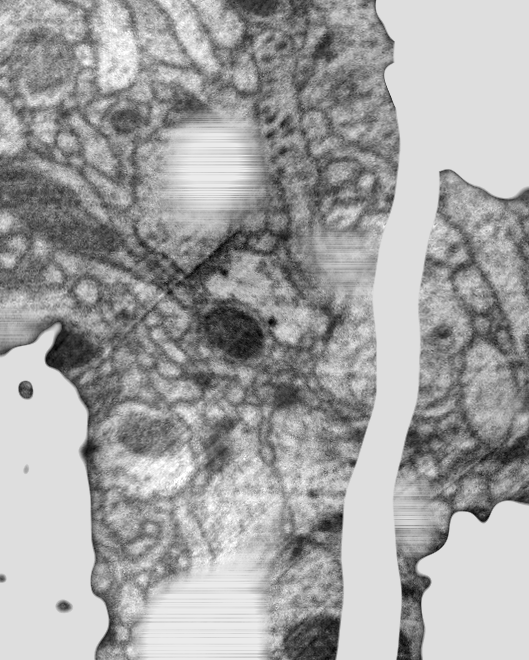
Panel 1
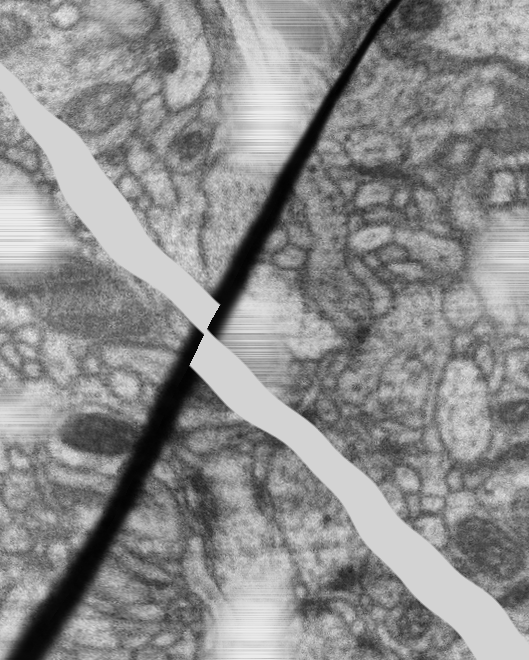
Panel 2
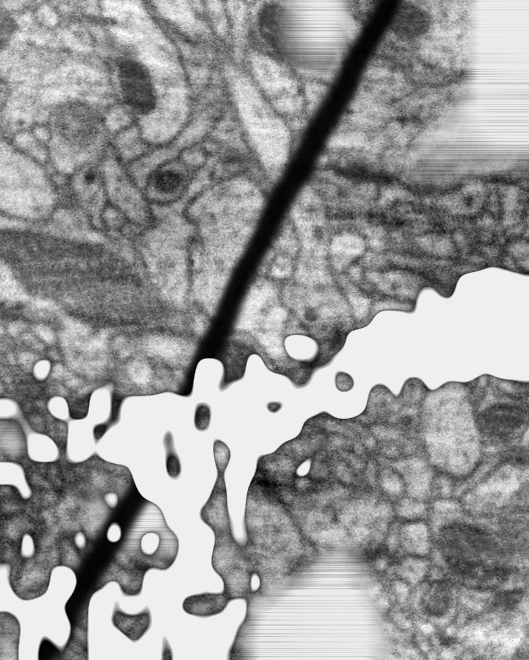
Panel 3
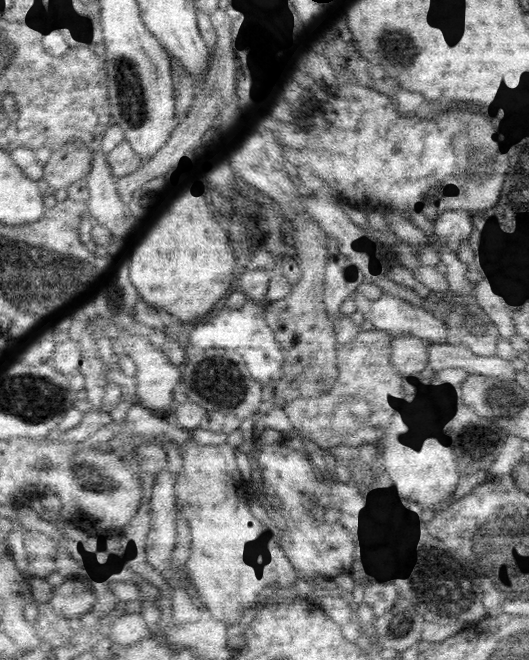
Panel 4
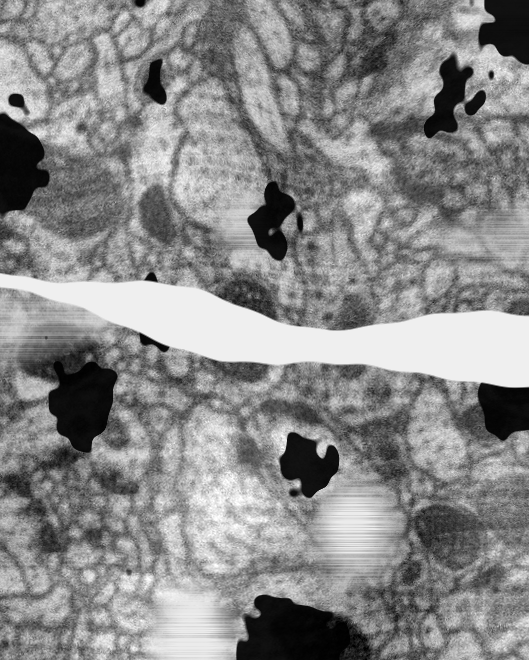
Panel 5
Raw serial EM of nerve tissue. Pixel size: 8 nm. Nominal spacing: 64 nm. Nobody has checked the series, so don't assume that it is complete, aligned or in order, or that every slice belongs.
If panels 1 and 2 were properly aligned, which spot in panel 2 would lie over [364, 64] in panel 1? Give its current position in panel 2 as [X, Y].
[368, 98]

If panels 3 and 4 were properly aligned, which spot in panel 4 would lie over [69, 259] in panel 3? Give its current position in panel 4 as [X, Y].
[51, 271]

